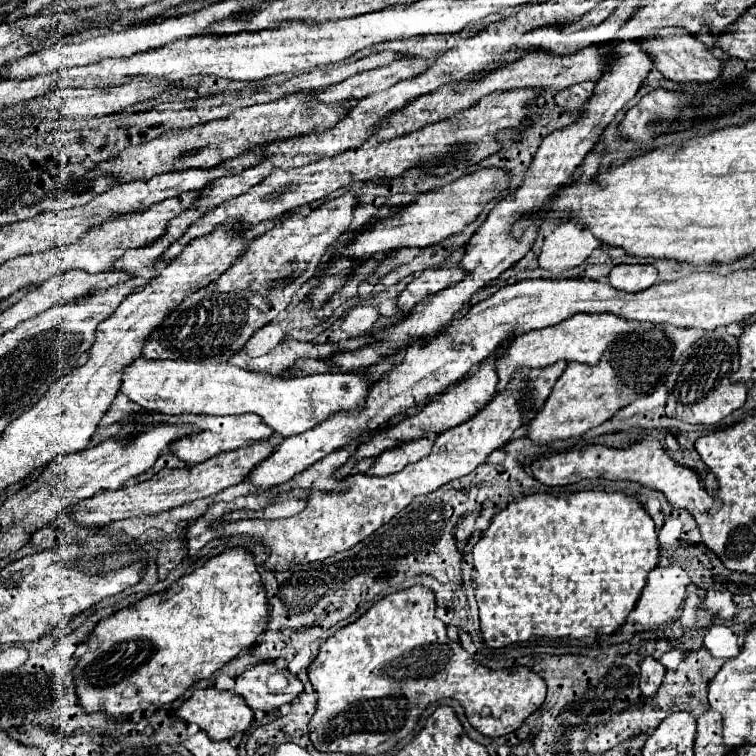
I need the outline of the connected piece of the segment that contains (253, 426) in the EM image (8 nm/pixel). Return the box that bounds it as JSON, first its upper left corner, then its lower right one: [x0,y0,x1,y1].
[157,414,273,464]

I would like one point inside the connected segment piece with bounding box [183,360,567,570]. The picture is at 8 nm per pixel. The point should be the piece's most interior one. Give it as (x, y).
(332, 522)

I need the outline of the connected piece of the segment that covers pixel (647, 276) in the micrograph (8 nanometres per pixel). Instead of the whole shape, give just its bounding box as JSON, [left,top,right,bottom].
[609,264,657,292]

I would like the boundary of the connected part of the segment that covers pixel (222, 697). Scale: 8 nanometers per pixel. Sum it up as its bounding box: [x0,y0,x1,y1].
[177,688,253,740]

